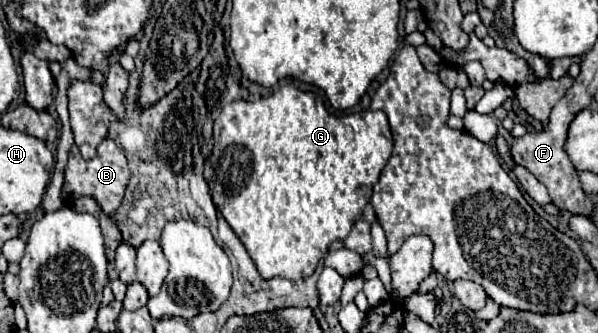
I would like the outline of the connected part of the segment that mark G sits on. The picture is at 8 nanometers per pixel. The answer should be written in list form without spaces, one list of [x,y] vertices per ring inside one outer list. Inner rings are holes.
[[[287,83],[287,85],[279,87],[277,91],[273,91],[271,95],[261,97],[257,101],[239,99],[239,101],[229,103],[221,111],[219,121],[221,121],[221,133],[219,133],[219,141],[215,143],[215,149],[211,151],[211,155],[205,163],[205,179],[207,179],[207,183],[213,191],[213,201],[219,207],[223,219],[237,233],[237,237],[241,239],[241,243],[249,251],[249,255],[255,261],[263,279],[271,279],[271,277],[279,275],[279,277],[285,277],[285,279],[291,279],[291,281],[299,281],[299,279],[309,277],[315,271],[319,259],[327,253],[327,247],[335,239],[343,241],[349,235],[353,223],[361,217],[365,203],[371,199],[373,185],[377,183],[377,179],[379,179],[379,175],[381,175],[383,167],[387,165],[391,151],[393,151],[393,137],[391,137],[391,127],[389,127],[387,115],[383,111],[359,111],[359,113],[351,113],[351,115],[345,115],[345,117],[335,117],[325,109],[323,99],[317,93],[301,91],[293,83]]]

